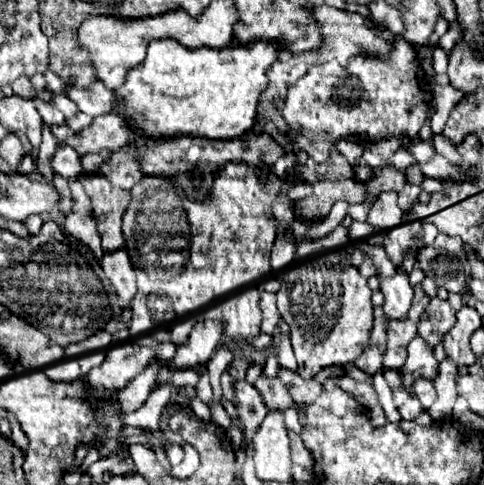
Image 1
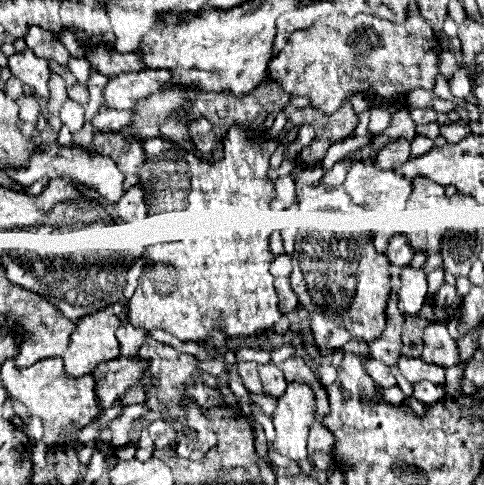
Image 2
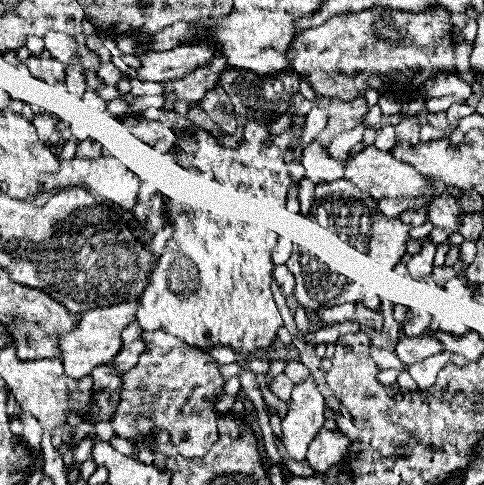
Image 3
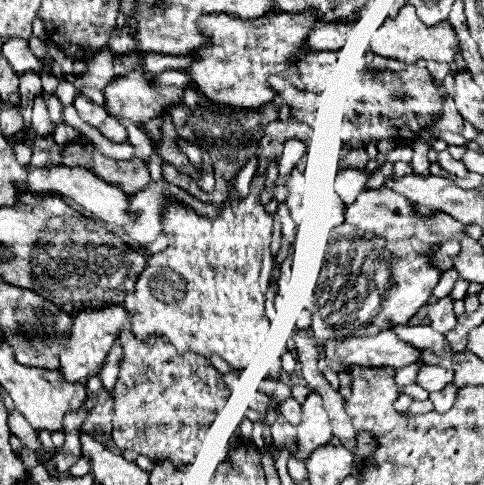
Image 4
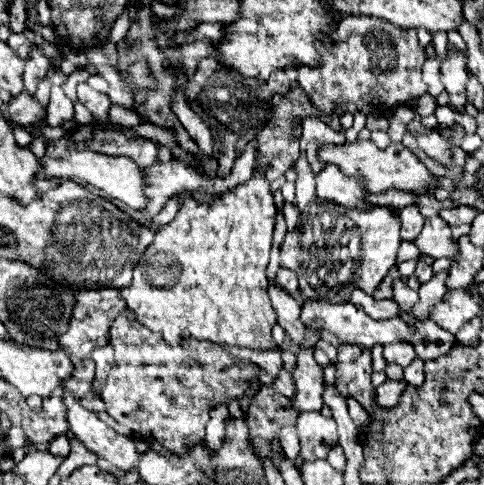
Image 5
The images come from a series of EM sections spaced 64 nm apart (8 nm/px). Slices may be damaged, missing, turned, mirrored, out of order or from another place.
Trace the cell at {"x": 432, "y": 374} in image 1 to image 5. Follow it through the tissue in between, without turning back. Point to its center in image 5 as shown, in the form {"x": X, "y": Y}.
{"x": 461, "y": 306}

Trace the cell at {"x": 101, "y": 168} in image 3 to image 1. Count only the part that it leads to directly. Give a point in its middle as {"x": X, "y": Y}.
{"x": 23, "y": 198}

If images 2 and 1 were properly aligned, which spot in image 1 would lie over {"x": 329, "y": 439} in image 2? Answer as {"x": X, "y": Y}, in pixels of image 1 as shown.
{"x": 312, "y": 458}

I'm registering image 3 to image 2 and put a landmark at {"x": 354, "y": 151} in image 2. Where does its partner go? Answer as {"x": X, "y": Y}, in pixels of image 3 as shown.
{"x": 366, "y": 139}

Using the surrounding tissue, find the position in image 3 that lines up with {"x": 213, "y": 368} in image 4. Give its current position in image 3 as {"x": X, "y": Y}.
{"x": 224, "y": 362}

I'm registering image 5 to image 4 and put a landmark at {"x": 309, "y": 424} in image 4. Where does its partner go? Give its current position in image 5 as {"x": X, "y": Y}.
{"x": 298, "y": 391}

